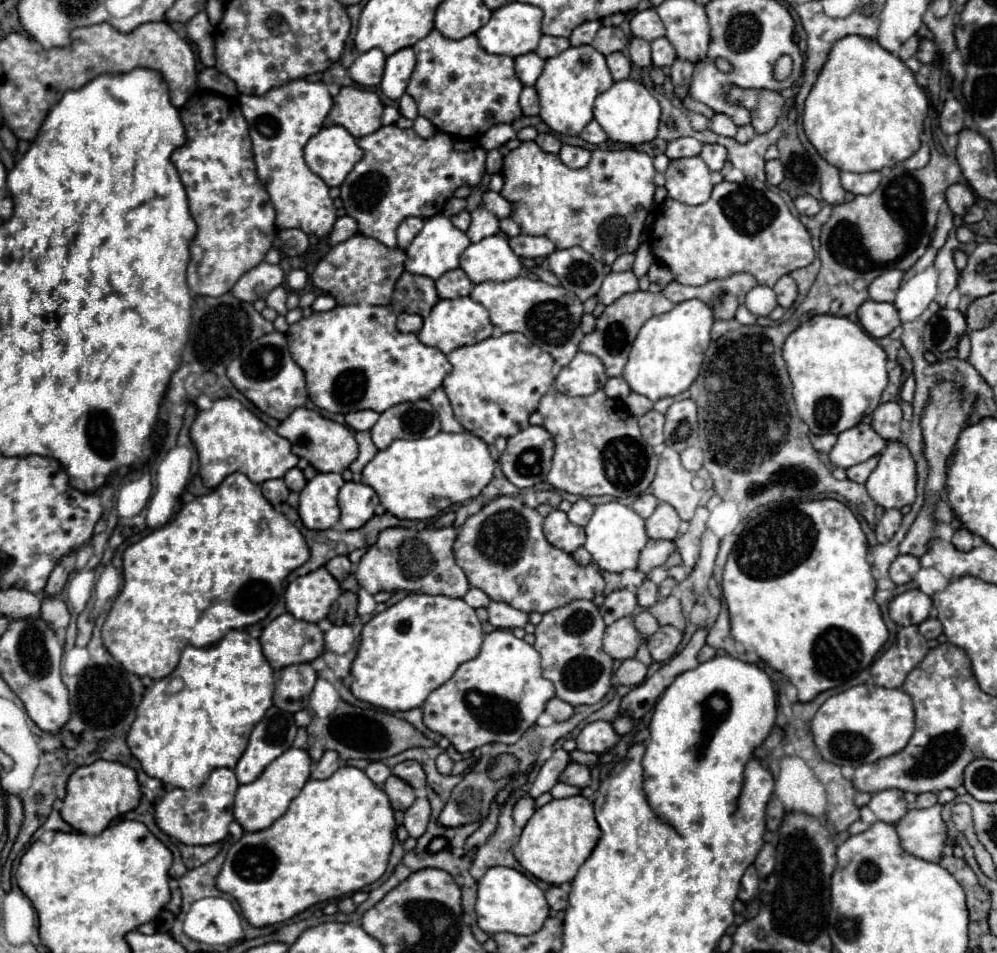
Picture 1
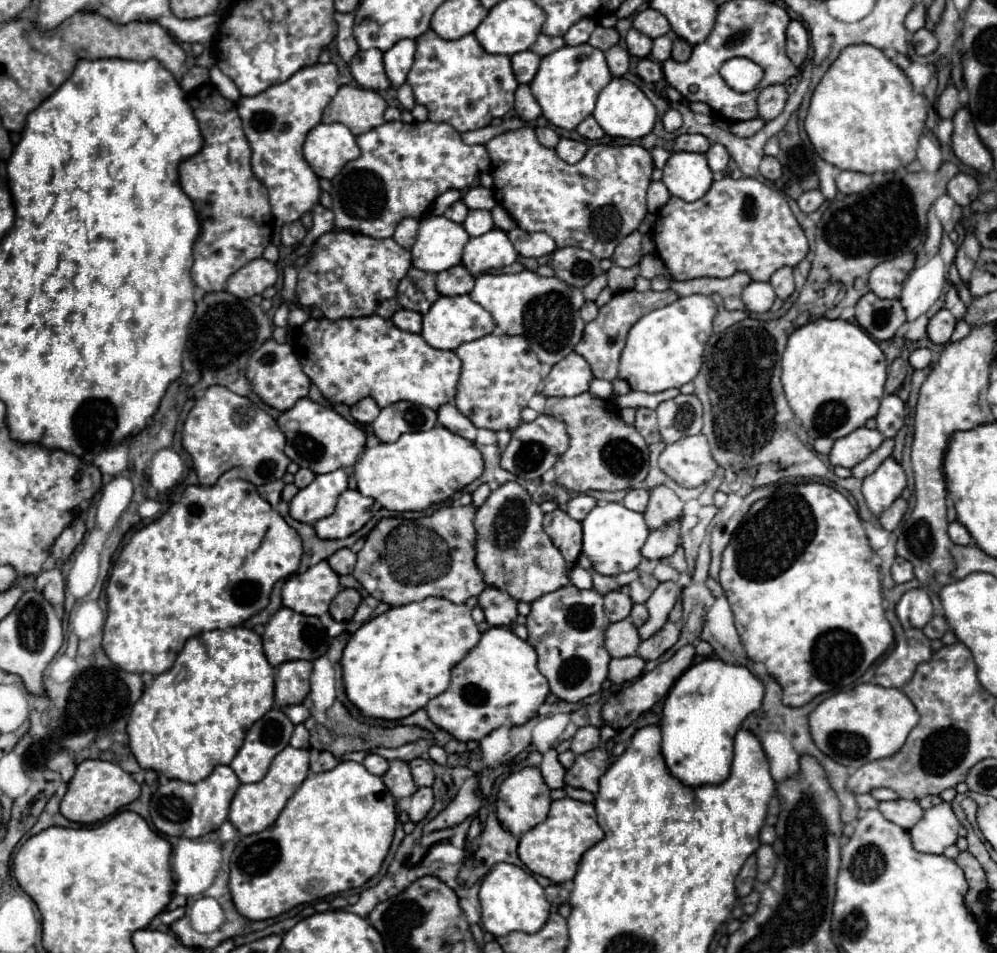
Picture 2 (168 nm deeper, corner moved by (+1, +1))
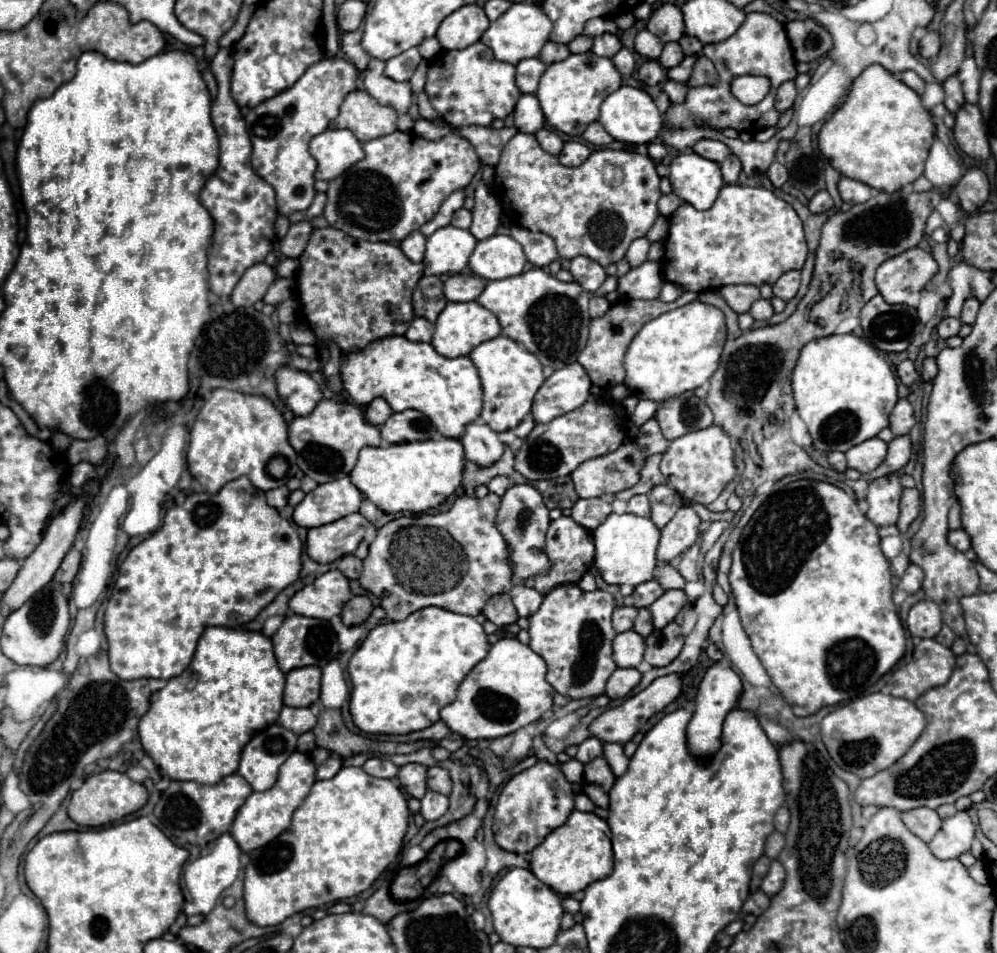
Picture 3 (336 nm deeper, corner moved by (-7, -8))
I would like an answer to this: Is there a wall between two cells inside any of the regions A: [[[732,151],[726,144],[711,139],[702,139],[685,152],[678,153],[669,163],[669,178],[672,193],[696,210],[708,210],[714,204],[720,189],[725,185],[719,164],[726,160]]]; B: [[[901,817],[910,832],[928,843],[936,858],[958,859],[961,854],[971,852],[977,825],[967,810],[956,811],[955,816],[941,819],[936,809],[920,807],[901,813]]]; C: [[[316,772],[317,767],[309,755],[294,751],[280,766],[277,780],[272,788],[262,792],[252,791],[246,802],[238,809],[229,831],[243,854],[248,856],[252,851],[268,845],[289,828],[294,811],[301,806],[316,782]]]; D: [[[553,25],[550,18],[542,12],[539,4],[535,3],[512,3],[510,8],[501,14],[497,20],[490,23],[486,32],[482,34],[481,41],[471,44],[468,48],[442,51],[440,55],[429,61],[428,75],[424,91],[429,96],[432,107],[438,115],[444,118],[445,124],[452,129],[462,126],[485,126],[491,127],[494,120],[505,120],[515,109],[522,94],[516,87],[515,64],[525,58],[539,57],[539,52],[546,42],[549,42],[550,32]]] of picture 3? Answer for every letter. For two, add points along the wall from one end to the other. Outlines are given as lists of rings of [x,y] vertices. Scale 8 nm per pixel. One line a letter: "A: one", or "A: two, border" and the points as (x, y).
A: two, border (690, 150), (708, 159), (712, 159), (718, 165)
B: two, border (943, 819), (941, 826), (928, 843)
C: one
D: two, border (481, 40), (498, 59), (508, 61), (514, 65)

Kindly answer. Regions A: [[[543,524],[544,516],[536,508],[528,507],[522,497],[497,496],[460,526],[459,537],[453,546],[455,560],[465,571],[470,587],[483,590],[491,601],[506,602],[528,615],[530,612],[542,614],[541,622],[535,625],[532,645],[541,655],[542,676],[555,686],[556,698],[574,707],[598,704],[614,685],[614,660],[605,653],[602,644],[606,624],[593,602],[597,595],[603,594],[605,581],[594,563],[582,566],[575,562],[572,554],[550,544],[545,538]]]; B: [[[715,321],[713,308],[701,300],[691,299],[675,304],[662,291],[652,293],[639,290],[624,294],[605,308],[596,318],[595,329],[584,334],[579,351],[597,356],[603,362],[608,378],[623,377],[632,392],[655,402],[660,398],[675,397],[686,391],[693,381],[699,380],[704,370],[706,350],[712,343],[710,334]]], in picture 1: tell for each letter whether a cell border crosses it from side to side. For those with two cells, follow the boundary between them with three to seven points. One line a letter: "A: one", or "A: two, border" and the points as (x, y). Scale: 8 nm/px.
A: two, border (592, 601), (583, 598), (572, 599), (559, 607), (546, 611), (542, 615)
B: two, border (675, 304), (671, 309), (653, 315), (638, 330), (622, 369), (622, 376)

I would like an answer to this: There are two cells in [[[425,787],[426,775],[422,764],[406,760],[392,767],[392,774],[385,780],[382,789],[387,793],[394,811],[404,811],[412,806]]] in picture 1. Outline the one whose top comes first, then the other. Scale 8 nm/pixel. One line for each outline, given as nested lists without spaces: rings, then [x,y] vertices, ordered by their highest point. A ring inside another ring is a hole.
[[[406,760],[392,767],[392,774],[410,784],[418,792],[425,790],[426,775],[423,766],[415,760]]]
[[[391,774],[385,780],[382,789],[387,793],[387,797],[394,811],[407,810],[415,802],[415,799],[420,796],[420,792],[413,789],[405,780],[398,778],[394,774]]]

